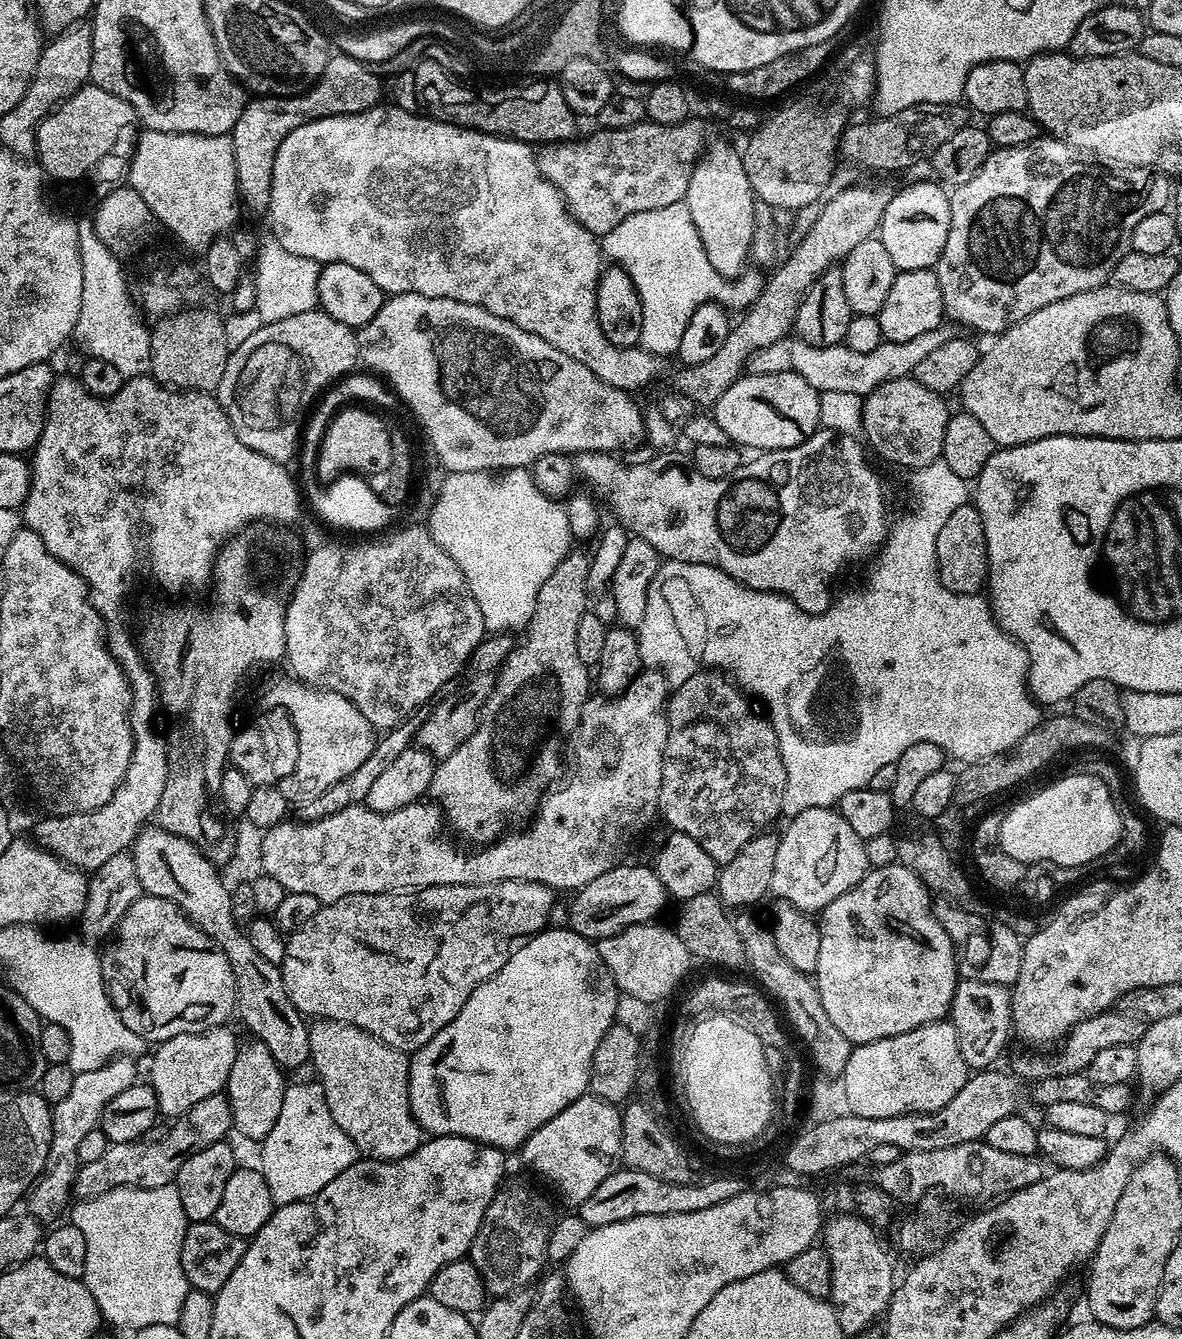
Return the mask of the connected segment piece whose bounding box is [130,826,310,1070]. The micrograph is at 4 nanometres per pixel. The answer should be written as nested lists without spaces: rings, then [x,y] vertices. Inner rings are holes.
[[[148,826],[140,832],[130,847],[138,882],[147,895],[174,902],[226,954],[236,983],[236,1007],[251,1035],[274,1054],[285,1070],[300,1068],[310,1060],[309,1025],[305,1017],[290,1002],[286,994],[280,965],[266,962],[250,946],[245,929],[236,923],[229,885],[220,881],[211,860],[191,840],[170,834],[159,826]]]

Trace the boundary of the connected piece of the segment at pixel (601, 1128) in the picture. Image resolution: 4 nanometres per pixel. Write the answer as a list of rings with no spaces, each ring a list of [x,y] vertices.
[[[585,1094],[575,1100],[566,1110],[562,1110],[546,1126],[534,1130],[526,1138],[526,1142],[519,1149],[518,1155],[533,1168],[540,1176],[552,1180],[552,1184],[568,1200],[579,1202],[590,1198],[598,1186],[611,1174],[617,1171],[621,1163],[620,1151],[622,1150],[622,1126],[620,1125],[621,1109],[609,1100],[603,1100],[591,1094]]]

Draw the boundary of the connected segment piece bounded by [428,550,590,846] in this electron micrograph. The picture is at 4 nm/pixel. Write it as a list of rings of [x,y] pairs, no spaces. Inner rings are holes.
[[[570,550],[564,555],[562,562],[558,562],[558,566],[554,566],[554,574],[550,574],[550,578],[546,578],[546,582],[542,582],[542,590],[538,590],[538,598],[532,611],[532,619],[528,621],[526,631],[523,633],[523,635],[525,634],[524,641],[521,644],[519,641],[513,647],[512,653],[504,659],[503,664],[500,665],[495,673],[492,692],[488,695],[488,700],[480,710],[480,718],[474,734],[470,734],[470,738],[466,742],[462,742],[462,746],[458,746],[458,750],[454,750],[454,754],[443,757],[436,765],[434,778],[428,787],[431,799],[438,805],[447,827],[449,829],[453,828],[462,839],[476,844],[472,846],[487,846],[505,835],[509,826],[519,825],[516,824],[519,820],[525,819],[524,821],[527,821],[535,813],[536,809],[540,807],[542,797],[549,791],[550,785],[548,783],[551,780],[558,779],[560,776],[560,747],[563,746],[564,739],[566,739],[566,744],[569,737],[579,728],[580,715],[584,709],[584,704],[590,698],[590,691],[588,692],[588,684],[590,688],[590,668],[589,665],[582,662],[582,658],[578,658],[578,621],[582,619],[582,614],[588,611],[586,578],[588,576],[589,559],[588,552],[586,554]]]

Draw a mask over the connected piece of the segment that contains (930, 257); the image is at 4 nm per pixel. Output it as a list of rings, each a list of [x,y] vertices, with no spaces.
[[[931,179],[928,180],[920,180],[917,184],[908,184],[905,188],[897,187],[882,214],[878,237],[883,246],[886,246],[890,258],[893,259],[893,266],[901,272],[922,270],[923,268],[935,269],[938,258],[946,246],[946,234],[950,234],[949,193],[939,183],[933,182]]]

